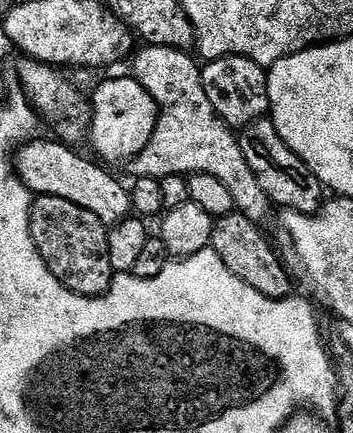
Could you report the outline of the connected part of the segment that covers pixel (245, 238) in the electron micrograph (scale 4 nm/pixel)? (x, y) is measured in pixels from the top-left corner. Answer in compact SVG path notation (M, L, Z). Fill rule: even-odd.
M238 212L224 218L216 218L209 249L217 252L217 256L221 256L221 264L225 264L225 268L229 268L229 272L233 272L233 276L245 280L245 284L249 284L249 288L257 288L257 292L261 292L261 296L292 297L292 271L290 269L287 271L283 267L278 252L271 247L270 240L263 235L263 229L264 227L260 223L249 220L249 216Z

